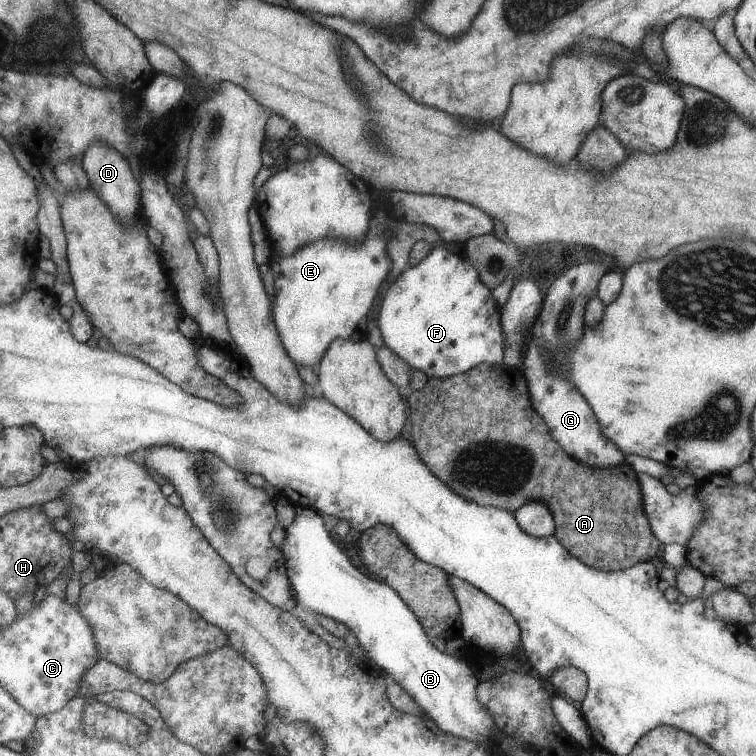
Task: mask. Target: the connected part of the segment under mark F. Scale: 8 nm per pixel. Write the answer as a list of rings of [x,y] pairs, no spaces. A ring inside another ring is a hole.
[[[440,242],[427,256],[409,267],[387,288],[377,320],[383,344],[406,361],[412,371],[419,370],[427,378],[451,378],[470,370],[477,364],[501,366],[503,364],[503,335],[500,308],[495,306],[491,290],[481,281],[481,277],[468,259],[447,250],[447,244]]]

